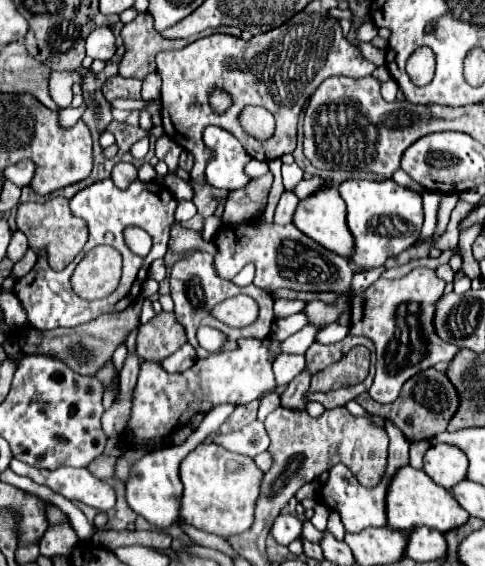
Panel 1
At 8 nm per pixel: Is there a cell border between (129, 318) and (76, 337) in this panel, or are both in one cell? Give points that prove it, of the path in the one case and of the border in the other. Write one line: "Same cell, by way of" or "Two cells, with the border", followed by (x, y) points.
Same cell, by way of (102, 328)

